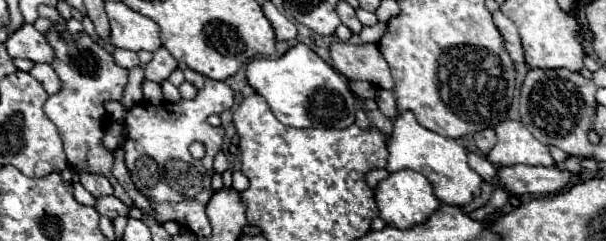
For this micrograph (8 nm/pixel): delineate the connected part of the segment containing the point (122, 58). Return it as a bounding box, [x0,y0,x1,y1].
[113,49,141,69]

